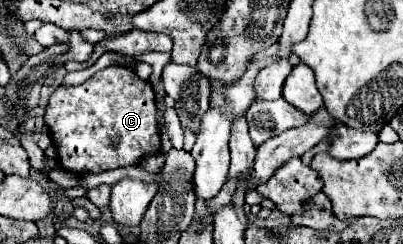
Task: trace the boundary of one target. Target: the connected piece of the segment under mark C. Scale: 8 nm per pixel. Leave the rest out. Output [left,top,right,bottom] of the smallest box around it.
[45,66,161,176]

